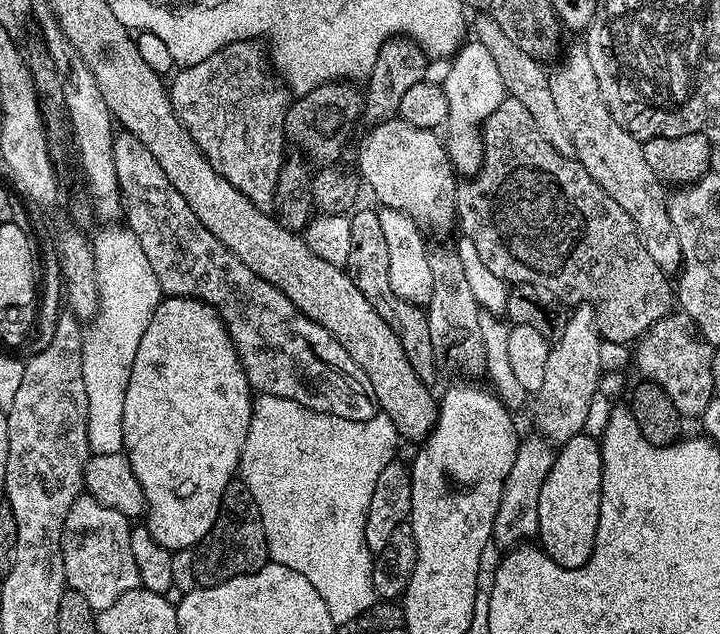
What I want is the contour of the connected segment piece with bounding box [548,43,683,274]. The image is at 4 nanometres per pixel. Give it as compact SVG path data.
M580 43L574 45L567 52L568 49L559 61L561 64L556 69L553 67L549 71L548 81L550 82L550 94L554 98L554 107L558 109L558 115L562 117L562 126L566 126L566 134L570 134L575 159L579 160L580 165L587 170L590 178L594 178L594 182L598 182L598 186L602 186L604 193L610 198L614 198L614 202L618 202L618 206L622 206L632 227L640 235L642 246L646 246L646 254L650 254L650 258L654 258L654 262L658 262L658 266L663 272L679 273L683 262L682 246L678 242L674 222L670 222L665 185L654 174L654 170L650 170L650 162L646 162L643 143L633 138L614 118L614 114L610 114L600 93L598 78L594 78L594 65L588 57L587 47Z

